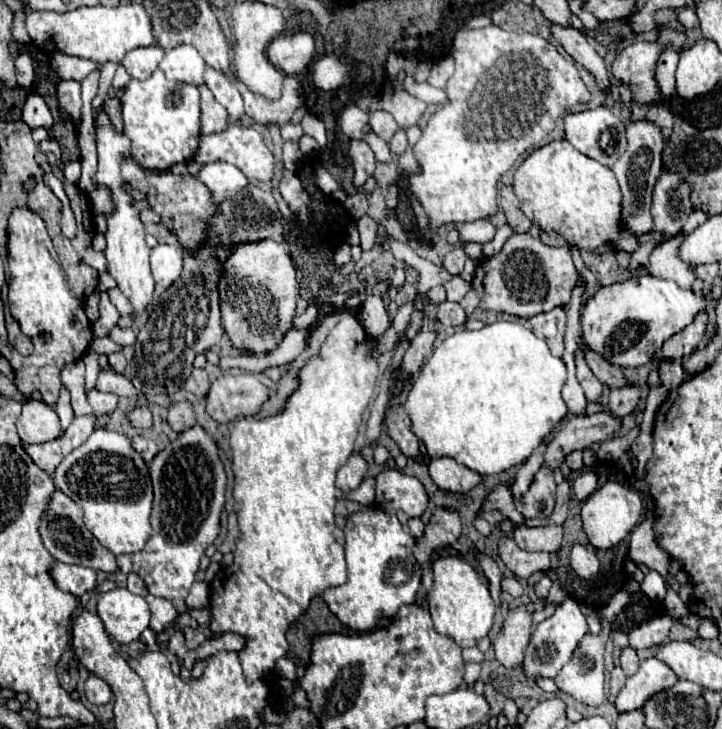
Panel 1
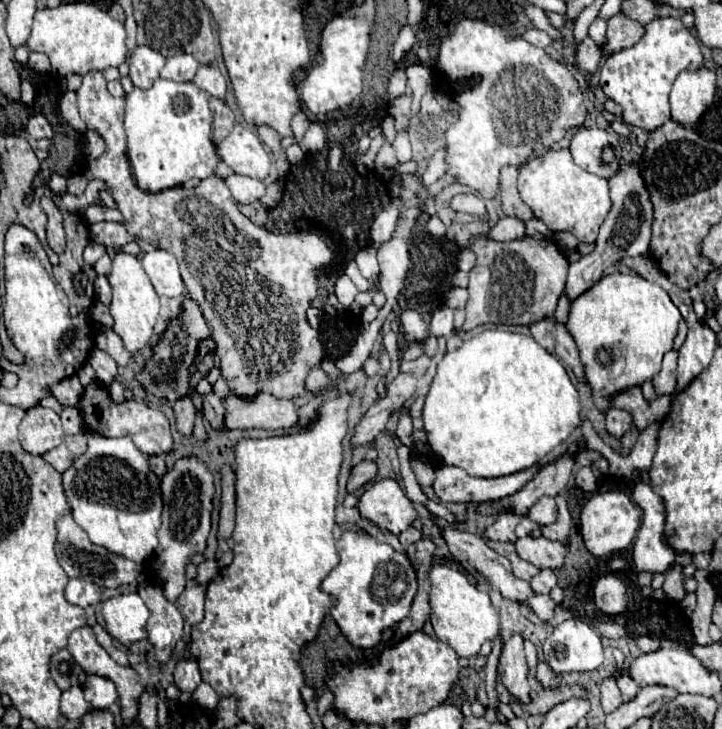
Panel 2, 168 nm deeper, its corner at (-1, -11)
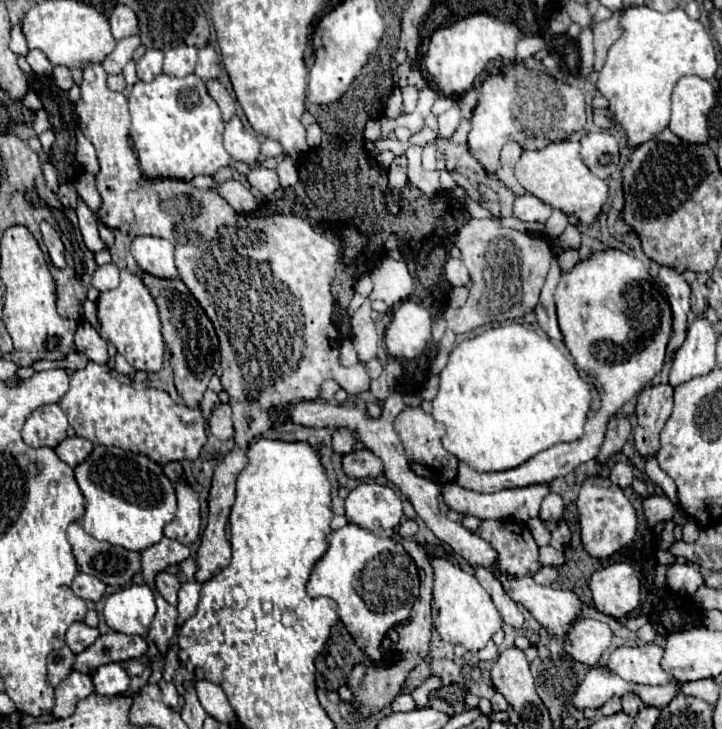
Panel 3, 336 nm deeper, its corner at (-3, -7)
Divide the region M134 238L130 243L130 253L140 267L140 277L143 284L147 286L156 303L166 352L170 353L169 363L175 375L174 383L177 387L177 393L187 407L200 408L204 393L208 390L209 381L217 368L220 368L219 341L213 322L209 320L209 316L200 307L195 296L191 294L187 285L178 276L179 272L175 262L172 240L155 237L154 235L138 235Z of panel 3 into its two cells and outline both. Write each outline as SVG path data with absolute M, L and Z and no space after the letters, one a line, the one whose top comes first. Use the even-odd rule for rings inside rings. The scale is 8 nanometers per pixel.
M138 235L130 243L131 256L140 271L151 273L162 279L176 279L179 275L175 262L172 240L154 235Z
M140 271L140 277L151 292L158 309L162 336L166 352L170 353L169 363L175 375L177 393L187 407L200 408L209 381L217 368L220 368L219 341L213 322L179 276L176 279L162 279Z

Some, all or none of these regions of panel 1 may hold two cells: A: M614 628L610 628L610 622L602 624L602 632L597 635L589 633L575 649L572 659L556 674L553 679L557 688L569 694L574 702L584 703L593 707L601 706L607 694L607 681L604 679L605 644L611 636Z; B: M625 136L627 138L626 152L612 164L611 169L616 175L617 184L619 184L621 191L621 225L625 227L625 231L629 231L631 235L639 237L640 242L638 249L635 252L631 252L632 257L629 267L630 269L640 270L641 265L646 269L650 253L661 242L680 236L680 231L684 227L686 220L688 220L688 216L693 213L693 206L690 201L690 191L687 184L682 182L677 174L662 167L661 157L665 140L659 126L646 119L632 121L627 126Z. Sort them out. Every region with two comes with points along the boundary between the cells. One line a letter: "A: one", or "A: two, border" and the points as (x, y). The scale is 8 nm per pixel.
A: one
B: two, border (662, 168), (652, 192), (650, 212), (653, 225), (648, 231), (638, 236)

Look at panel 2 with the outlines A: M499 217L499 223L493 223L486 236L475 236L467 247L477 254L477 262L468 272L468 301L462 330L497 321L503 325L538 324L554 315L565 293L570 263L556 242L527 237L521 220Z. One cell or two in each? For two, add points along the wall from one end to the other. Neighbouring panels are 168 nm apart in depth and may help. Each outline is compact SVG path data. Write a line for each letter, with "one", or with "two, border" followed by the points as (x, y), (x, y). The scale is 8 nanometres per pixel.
A: two, border (524, 236), (502, 241), (486, 237)

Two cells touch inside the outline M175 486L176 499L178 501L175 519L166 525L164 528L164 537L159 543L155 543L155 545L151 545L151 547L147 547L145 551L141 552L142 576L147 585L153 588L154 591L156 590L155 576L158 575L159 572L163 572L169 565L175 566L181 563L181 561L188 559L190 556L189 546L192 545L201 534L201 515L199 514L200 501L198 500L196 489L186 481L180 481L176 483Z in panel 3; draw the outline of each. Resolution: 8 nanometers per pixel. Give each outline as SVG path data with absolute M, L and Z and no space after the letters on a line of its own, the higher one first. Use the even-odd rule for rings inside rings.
M180 481L175 486L178 509L175 519L164 528L164 537L190 546L201 534L200 501L196 489L188 482Z
M163 537L159 543L147 547L142 555L142 576L149 587L156 590L155 576L163 572L169 565L175 566L190 556L189 546L179 541Z

